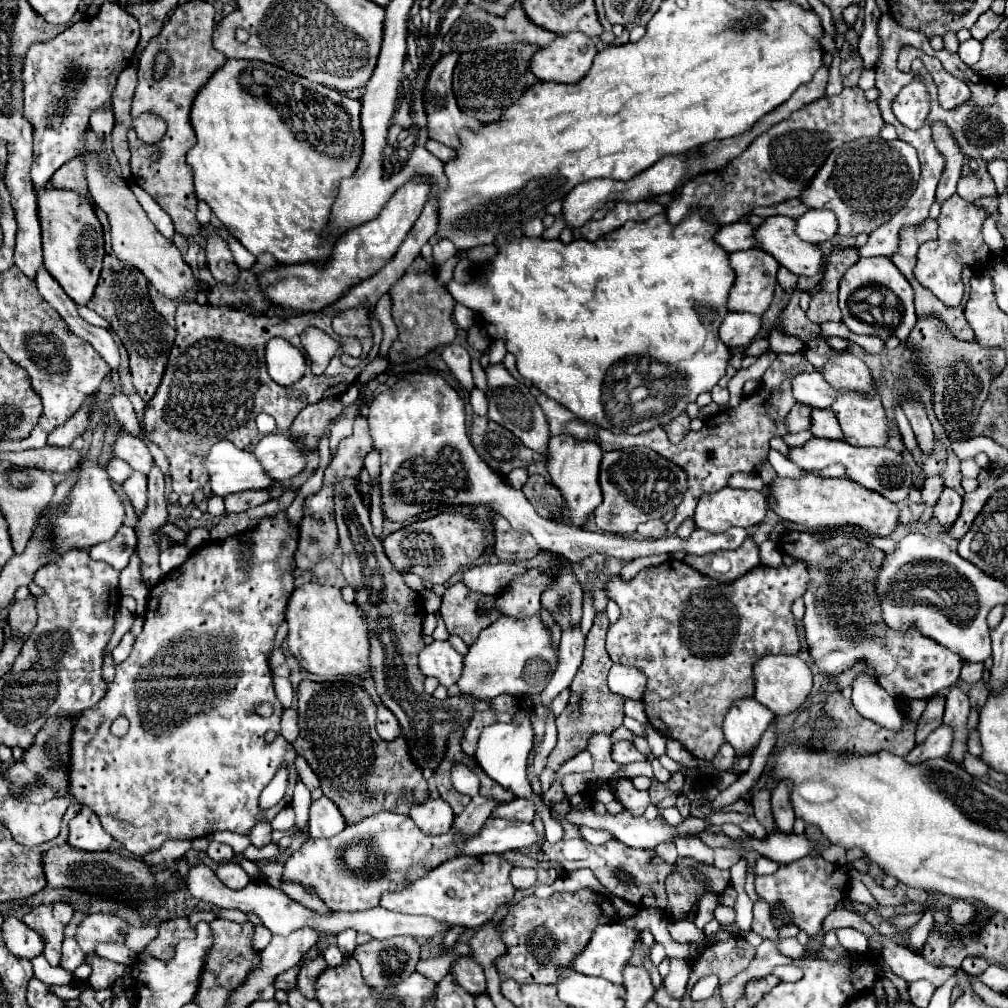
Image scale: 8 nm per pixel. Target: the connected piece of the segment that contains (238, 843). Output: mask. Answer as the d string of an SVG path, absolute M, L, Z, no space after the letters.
M219 830L219 832L211 834L211 840L219 840L219 842L229 844L235 850L235 854L241 854L249 846L249 838L245 834L237 834L231 830Z

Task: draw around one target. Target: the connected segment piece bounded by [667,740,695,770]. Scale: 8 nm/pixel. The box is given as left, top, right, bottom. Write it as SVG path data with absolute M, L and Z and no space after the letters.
M667 740L667 754L669 754L673 760L685 764L689 770L695 770L693 756L691 756L691 754L689 754L677 740Z

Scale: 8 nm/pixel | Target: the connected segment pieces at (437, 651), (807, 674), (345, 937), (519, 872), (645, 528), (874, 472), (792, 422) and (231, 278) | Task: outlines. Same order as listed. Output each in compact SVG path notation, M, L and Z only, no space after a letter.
M433 640L419 652L419 670L425 676L437 678L445 688L457 682L457 678L461 676L461 666L463 656L447 640Z
M767 654L757 658L753 666L755 674L755 698L767 706L775 716L787 716L795 712L809 696L811 692L811 670L799 656L779 656L779 654Z
M353 929L346 930L339 935L337 935L337 946L344 954L344 956L349 957L348 955L354 951L355 940L357 933Z
M513 868L511 870L511 882L515 888L531 888L537 880L537 874L533 868Z
M649 520L641 526L637 526L637 536L639 538L661 538L661 536L665 536L665 522Z
M811 438L803 446L789 448L787 458L805 470L821 470L823 466L829 466L833 462L841 462L847 468L851 480L855 480L863 488L883 494L891 502L903 500L909 494L909 488L913 486L913 476L911 476L913 472L911 472L909 464L905 462L905 458L899 452L895 452L891 448L857 448L857 446L851 446L847 440Z
M795 404L791 408L791 412L785 418L785 426L789 432L801 432L801 430L809 430L811 426L811 408L803 406L803 404Z
M211 232L205 246L207 266L217 282L235 282L237 280L237 264L233 262L231 250L225 240L219 238L217 232Z

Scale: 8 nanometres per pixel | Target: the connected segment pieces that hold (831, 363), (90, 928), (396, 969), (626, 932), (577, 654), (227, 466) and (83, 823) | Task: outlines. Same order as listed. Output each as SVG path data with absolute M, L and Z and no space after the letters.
M831 350L821 368L821 376L837 388L869 392L875 386L869 368L851 350Z
M91 914L81 920L75 932L75 940L83 952L91 952L97 942L121 942L127 932L127 924L121 918L107 914Z
M395 936L387 940L371 940L367 944L361 944L355 948L353 958L361 964L363 980L373 992L389 992L393 990L399 982L411 976L419 962L419 944L415 938L405 938L405 936Z
M619 922L601 924L595 928L589 944L579 952L571 964L573 970L587 976L603 976L613 984L621 984L621 966L633 954L637 930L625 928Z
M579 628L563 632L561 644L559 644L559 662L553 672L553 678L549 680L549 684L541 692L541 706L549 708L549 704L557 698L557 694L563 688L571 686L571 680L583 660L583 646L585 646L585 638Z
M229 440L213 444L203 466L209 472L209 486L217 496L241 490L261 490L275 484L265 470L261 470L251 450L239 450Z
M83 806L77 816L69 822L69 838L67 844L79 850L87 852L97 852L97 850L107 850L113 838L103 830L97 814Z

